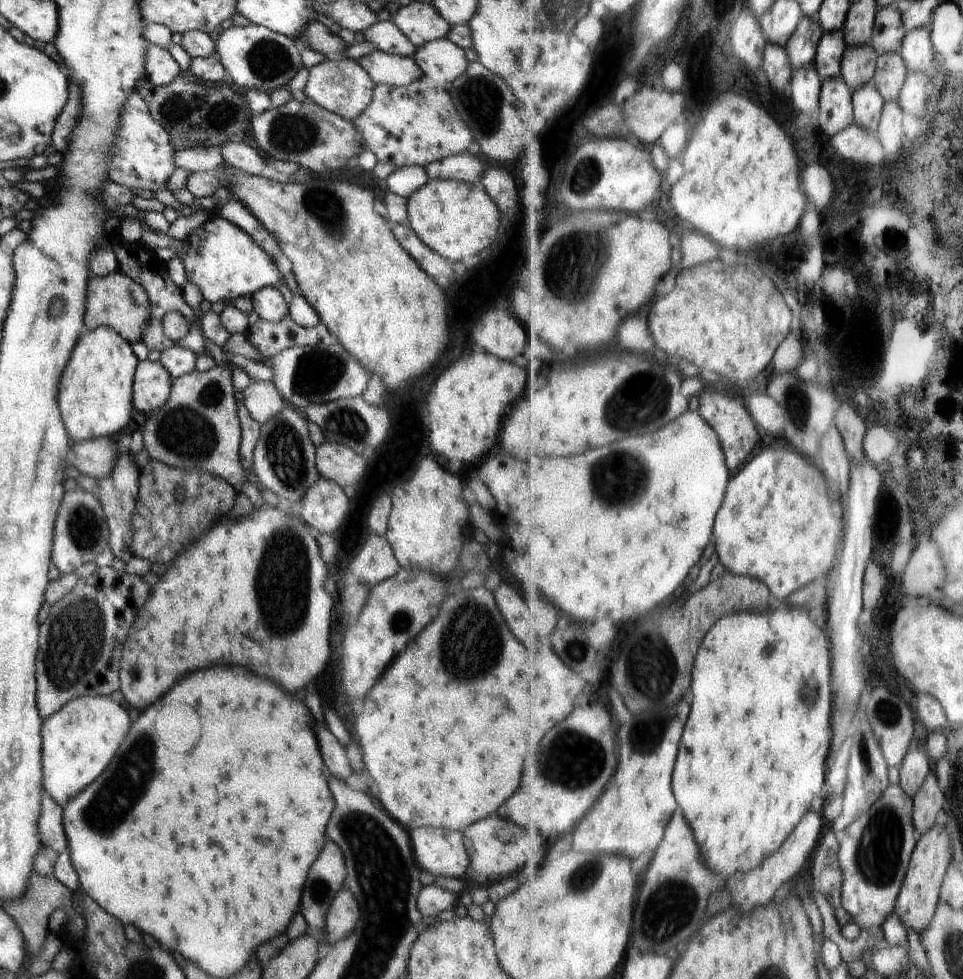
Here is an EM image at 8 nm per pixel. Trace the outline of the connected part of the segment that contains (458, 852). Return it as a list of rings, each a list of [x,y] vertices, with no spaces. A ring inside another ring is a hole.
[[[415,828],[408,833],[420,869],[448,878],[460,878],[466,872],[470,861],[460,831]]]

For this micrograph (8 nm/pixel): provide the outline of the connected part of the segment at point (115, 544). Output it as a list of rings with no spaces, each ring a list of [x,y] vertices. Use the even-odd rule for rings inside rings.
[[[121,454],[116,458],[114,462],[114,468],[112,468],[112,474],[106,476],[106,478],[96,479],[98,484],[98,492],[95,496],[104,510],[104,518],[106,518],[106,524],[108,524],[108,532],[110,538],[108,538],[108,549],[112,551],[112,554],[123,562],[129,562],[135,555],[130,548],[130,534],[132,534],[132,514],[136,510],[136,498],[138,498],[139,490],[139,476],[141,468],[130,458],[129,454]]]

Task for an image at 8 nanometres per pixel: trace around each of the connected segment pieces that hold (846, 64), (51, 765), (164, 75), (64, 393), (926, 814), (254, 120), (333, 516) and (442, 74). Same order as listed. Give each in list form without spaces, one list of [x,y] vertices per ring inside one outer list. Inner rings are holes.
[[[872,44],[848,47],[843,58],[843,77],[855,91],[875,79],[878,54]]]
[[[82,697],[67,702],[42,723],[42,784],[50,798],[64,806],[71,798],[92,784],[106,770],[131,727],[128,712],[111,697]]]
[[[150,43],[144,52],[144,62],[146,62],[146,66],[144,66],[146,78],[156,86],[170,84],[182,71],[168,49],[153,43]]]
[[[98,326],[80,336],[58,386],[58,408],[66,432],[74,442],[109,437],[126,427],[134,408],[133,382],[137,366],[131,344],[111,328]]]
[[[930,771],[928,780],[924,782],[920,794],[915,798],[915,824],[919,836],[936,826],[938,814],[944,810],[944,804],[946,804],[946,794],[934,772],[936,771]]]
[[[292,99],[288,104],[281,106],[280,108],[271,108],[270,110],[266,110],[266,112],[261,112],[260,114],[250,115],[249,124],[252,128],[252,134],[262,152],[262,154],[266,158],[277,160],[278,162],[292,162],[294,161],[296,164],[299,164],[300,167],[308,168],[307,170],[312,170],[316,172],[316,174],[322,174],[322,170],[338,170],[338,168],[346,168],[353,164],[353,161],[360,152],[364,152],[367,150],[366,144],[361,139],[358,130],[355,129],[353,121],[344,120],[344,118],[340,118],[340,116],[336,116],[336,114],[332,114],[328,112],[328,110],[324,110],[324,108],[320,108],[318,104],[314,101],[310,101],[308,104],[306,102],[300,102],[299,100]]]
[[[319,475],[297,505],[299,517],[317,534],[332,534],[348,512],[348,498],[338,484]]]
[[[447,38],[419,46],[412,60],[418,64],[424,80],[439,88],[464,76],[469,62],[464,50]]]

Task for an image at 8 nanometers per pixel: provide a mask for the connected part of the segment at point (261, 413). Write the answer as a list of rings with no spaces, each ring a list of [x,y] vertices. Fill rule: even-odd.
[[[251,380],[251,384],[239,395],[250,416],[258,424],[266,424],[274,416],[278,416],[286,402],[276,390],[272,381]]]

